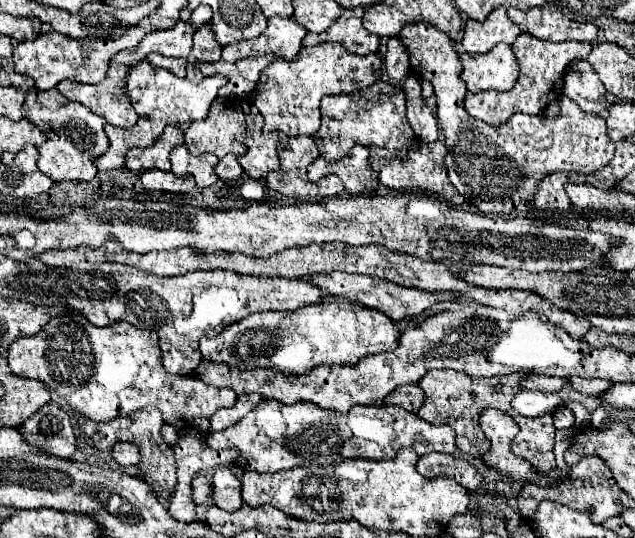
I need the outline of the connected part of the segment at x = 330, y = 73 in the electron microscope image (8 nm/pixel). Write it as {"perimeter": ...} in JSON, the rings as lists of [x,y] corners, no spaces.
{"perimeter":[[[319,44],[313,48],[301,48],[295,60],[275,60],[263,72],[255,88],[255,106],[265,118],[263,132],[281,130],[287,136],[313,136],[319,130],[321,116],[319,104],[327,94],[341,92],[357,92],[359,88],[367,88],[375,84],[381,72],[381,58],[377,54],[371,56],[355,56],[343,52],[339,44]]]}

